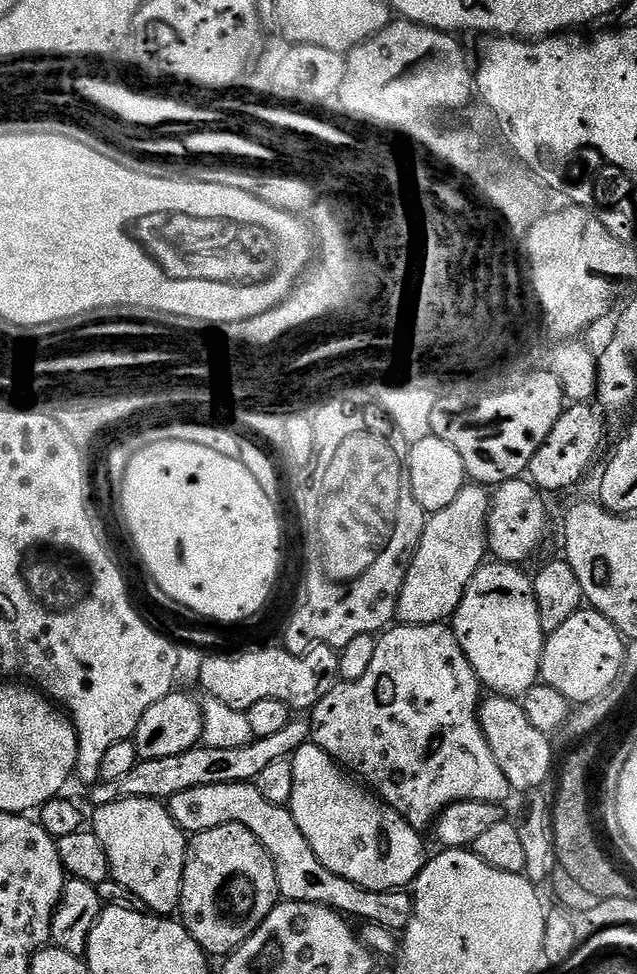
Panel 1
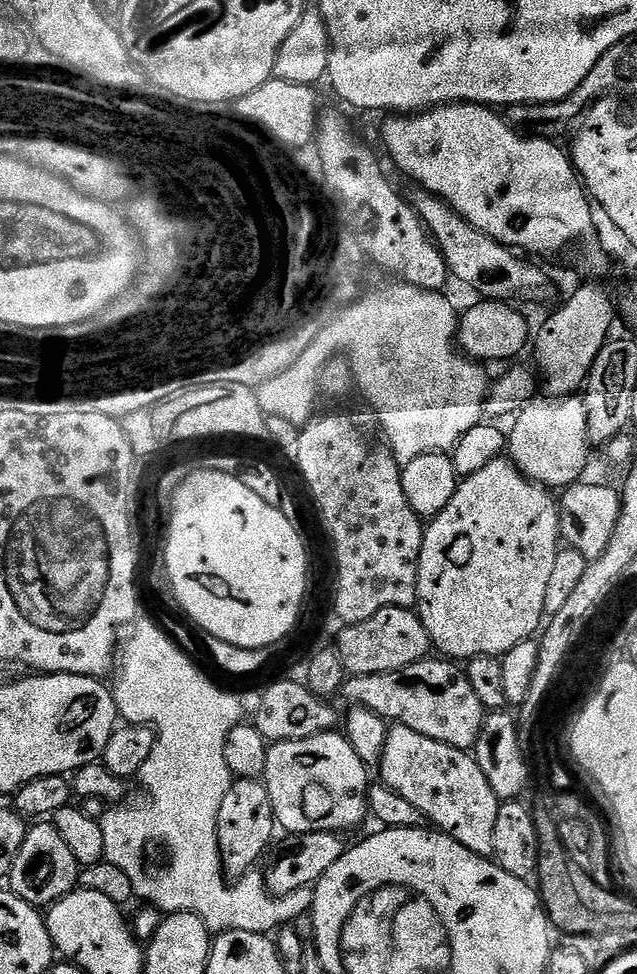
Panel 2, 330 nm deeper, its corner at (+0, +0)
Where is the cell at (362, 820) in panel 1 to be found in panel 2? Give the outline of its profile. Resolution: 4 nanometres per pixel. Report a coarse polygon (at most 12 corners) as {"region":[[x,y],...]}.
{"region":[[343,731],[278,742],[263,782],[285,833],[356,828],[369,765]]}

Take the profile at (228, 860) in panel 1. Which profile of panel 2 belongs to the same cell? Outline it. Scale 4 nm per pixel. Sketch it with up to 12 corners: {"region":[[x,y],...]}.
{"region":[[263,779],[228,785],[218,810],[225,877],[257,867],[278,832]]}

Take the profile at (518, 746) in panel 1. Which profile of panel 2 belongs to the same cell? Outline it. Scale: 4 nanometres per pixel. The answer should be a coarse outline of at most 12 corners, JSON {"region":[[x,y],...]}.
{"region":[[429,658],[345,679],[343,699],[475,749],[486,709],[465,669]]}

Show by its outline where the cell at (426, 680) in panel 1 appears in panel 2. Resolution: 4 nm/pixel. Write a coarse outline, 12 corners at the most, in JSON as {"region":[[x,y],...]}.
{"region":[[392,724],[378,771],[491,857],[502,801],[475,755]]}

